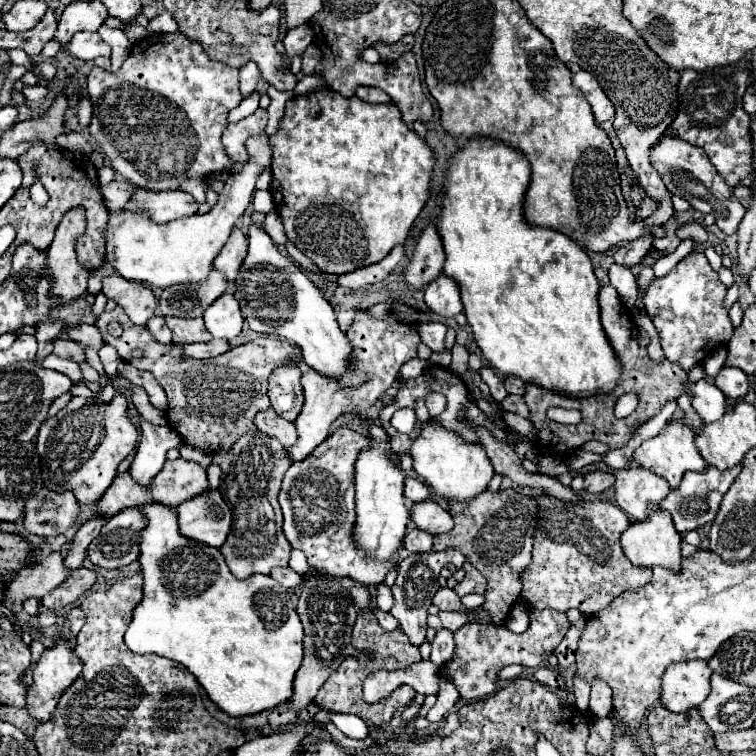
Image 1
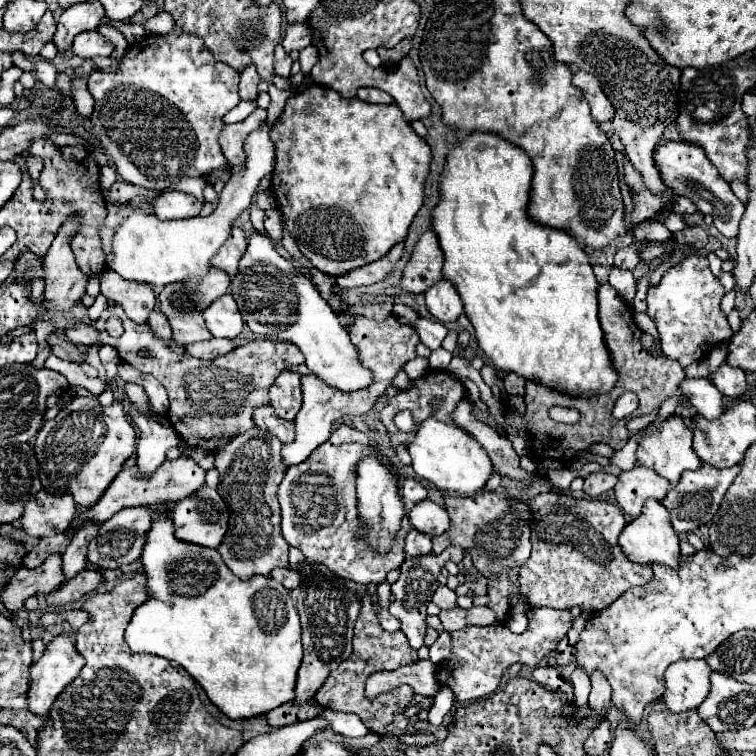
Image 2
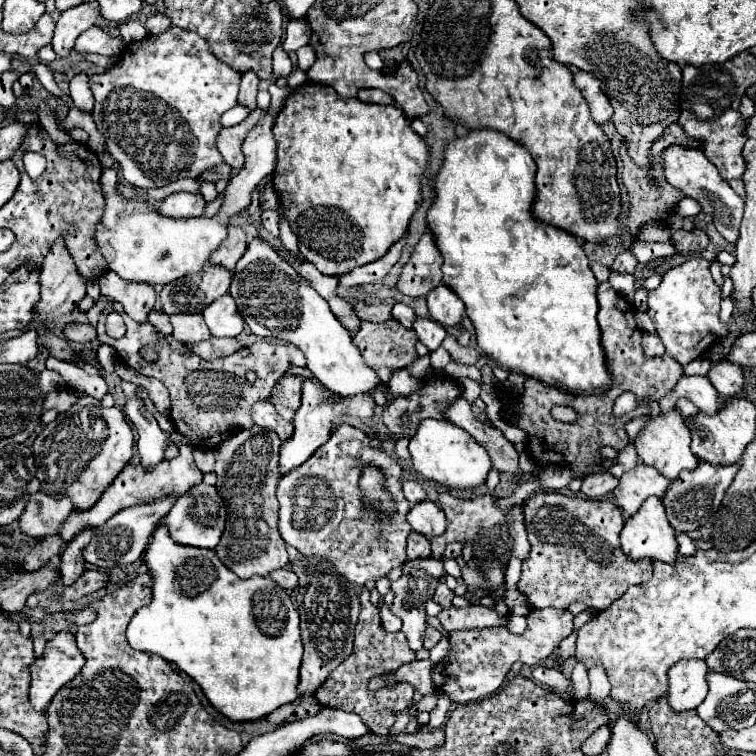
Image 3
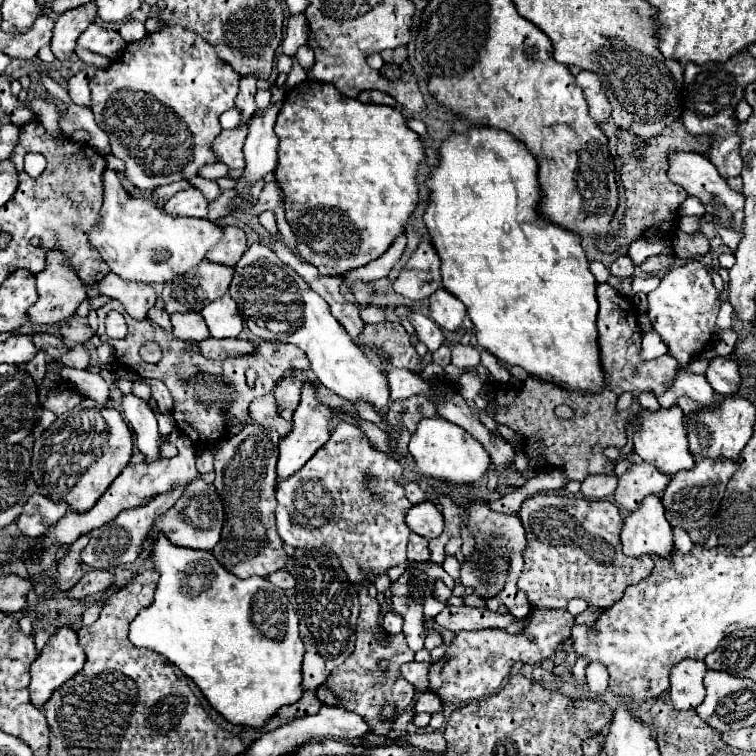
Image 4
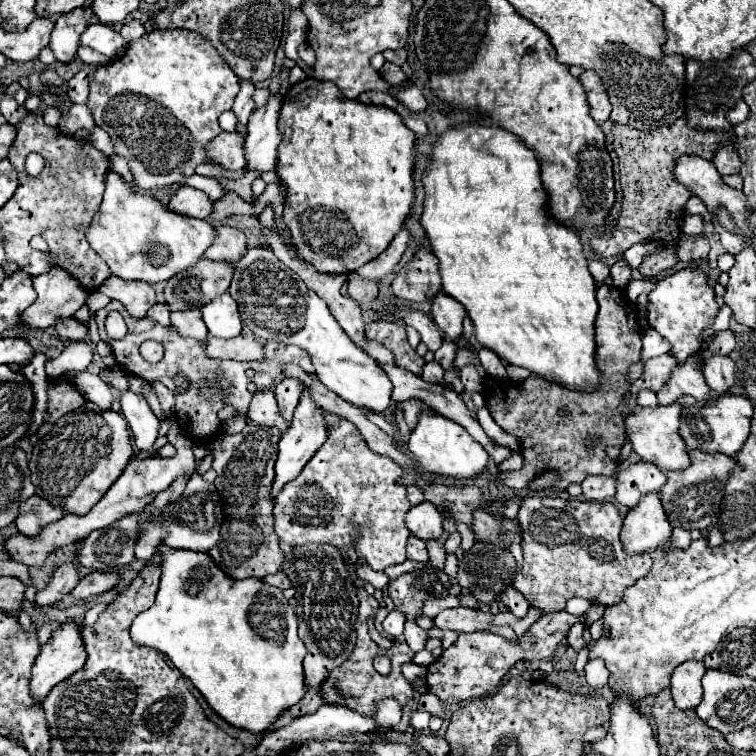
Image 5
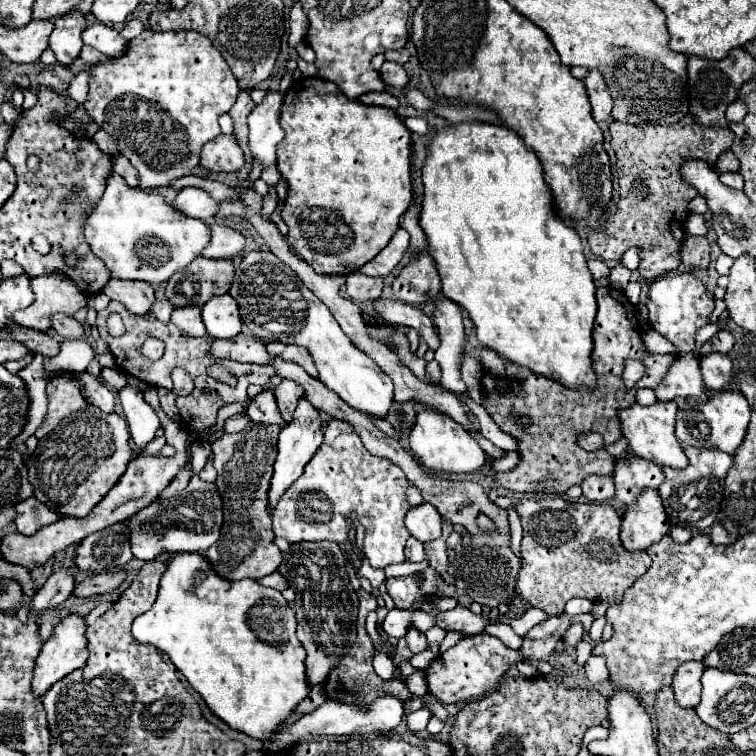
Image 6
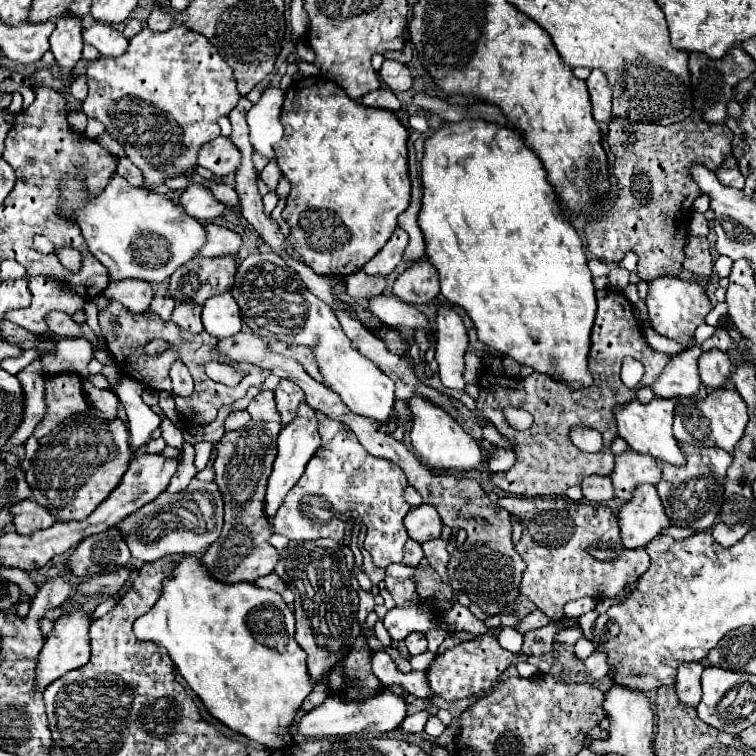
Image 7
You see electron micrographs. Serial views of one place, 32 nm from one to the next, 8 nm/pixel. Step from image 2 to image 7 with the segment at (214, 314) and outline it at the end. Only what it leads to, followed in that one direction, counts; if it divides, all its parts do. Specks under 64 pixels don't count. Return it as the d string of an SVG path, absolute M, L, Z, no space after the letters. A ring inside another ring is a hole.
M230 292L206 300L202 308L202 322L206 332L216 338L236 336L240 332L242 326L240 310L236 300L230 296Z

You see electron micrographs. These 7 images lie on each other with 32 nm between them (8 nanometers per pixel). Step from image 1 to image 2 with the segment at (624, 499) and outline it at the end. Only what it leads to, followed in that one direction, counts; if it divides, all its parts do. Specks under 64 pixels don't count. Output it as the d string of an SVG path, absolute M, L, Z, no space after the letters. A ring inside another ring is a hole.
M636 466L628 472L622 472L618 476L618 482L614 486L616 502L628 516L640 516L646 500L662 500L670 490L668 480L662 476L656 476L652 468Z

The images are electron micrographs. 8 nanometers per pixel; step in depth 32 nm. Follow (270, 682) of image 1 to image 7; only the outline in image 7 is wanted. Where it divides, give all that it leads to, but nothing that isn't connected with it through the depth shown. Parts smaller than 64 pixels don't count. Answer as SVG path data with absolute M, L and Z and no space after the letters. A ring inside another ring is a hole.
M182 556L162 586L154 608L134 622L136 638L166 648L174 666L214 718L250 740L268 748L280 748L294 714L314 686L306 670L306 652L294 638L294 614L288 604L278 592L256 588L254 582L220 584L214 576L208 576L208 570L196 556Z

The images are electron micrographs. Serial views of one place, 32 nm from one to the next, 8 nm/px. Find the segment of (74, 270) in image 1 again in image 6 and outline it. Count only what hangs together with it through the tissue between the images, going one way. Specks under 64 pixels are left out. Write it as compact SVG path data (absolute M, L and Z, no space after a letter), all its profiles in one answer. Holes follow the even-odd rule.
M54 272L52 276L36 276L32 278L32 290L36 292L36 300L32 306L20 310L14 314L16 324L22 324L26 328L34 330L48 330L52 314L74 314L76 310L86 306L84 292L72 284L66 276L60 276L60 272Z

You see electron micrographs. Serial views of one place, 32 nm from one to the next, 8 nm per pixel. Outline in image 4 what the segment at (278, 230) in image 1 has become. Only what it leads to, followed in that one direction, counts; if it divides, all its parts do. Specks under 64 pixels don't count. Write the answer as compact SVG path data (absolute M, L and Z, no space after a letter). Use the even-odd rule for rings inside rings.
M266 210L266 212L262 212L260 216L258 216L258 220L260 220L260 224L270 232L270 234L278 234L278 226L276 226L276 216L274 216L274 212L272 210Z

